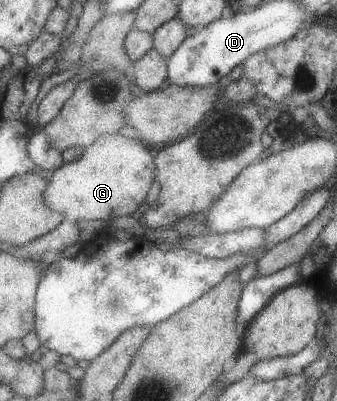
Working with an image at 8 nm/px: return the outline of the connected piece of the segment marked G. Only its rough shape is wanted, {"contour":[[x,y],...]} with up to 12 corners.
{"contour":[[104,135],[64,165],[47,205],[76,222],[140,215],[156,151]]}

